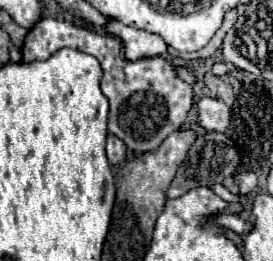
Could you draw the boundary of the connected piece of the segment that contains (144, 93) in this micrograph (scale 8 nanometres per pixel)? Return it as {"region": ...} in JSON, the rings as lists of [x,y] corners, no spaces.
{"region":[[[43,18],[29,30],[25,38],[25,44],[21,48],[23,62],[47,60],[59,48],[67,48],[67,46],[87,52],[101,62],[105,70],[105,78],[101,80],[101,90],[109,98],[109,104],[111,104],[109,132],[121,138],[127,144],[127,148],[131,148],[131,151],[145,153],[156,150],[167,138],[167,134],[181,128],[193,104],[197,104],[197,124],[201,128],[205,128],[207,132],[227,132],[229,120],[231,120],[231,110],[227,104],[195,102],[193,86],[181,80],[175,74],[175,68],[163,56],[131,62],[125,58],[121,42],[111,34],[97,34],[89,28],[73,26],[71,22]]]}

